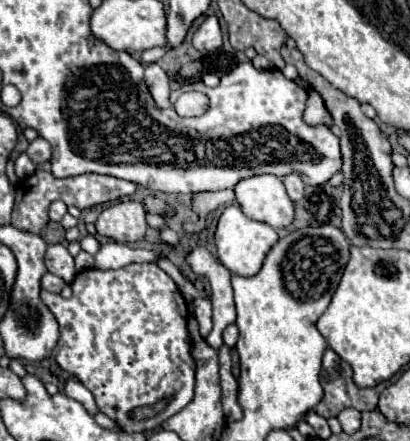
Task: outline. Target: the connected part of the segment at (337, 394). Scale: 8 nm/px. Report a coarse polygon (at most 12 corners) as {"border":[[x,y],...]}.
{"border":[[330,347],[322,359],[324,399],[330,419],[342,409],[374,411],[382,385],[360,389],[352,369]]}

